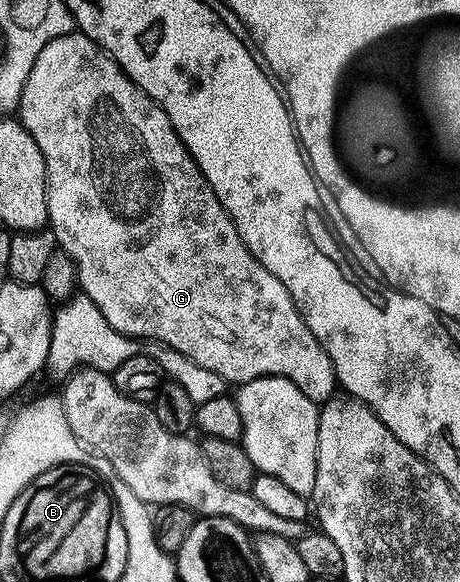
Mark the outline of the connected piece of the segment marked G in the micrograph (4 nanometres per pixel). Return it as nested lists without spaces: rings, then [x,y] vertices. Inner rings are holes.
[[[73,29],[67,35],[54,37],[36,55],[34,65],[26,77],[26,85],[22,89],[18,118],[34,137],[38,149],[42,149],[42,157],[48,174],[48,227],[56,234],[59,250],[64,251],[76,264],[78,287],[83,294],[98,305],[102,317],[110,321],[110,325],[118,333],[129,335],[132,339],[159,343],[178,353],[182,353],[190,361],[202,365],[202,369],[210,369],[210,373],[218,373],[225,384],[239,385],[260,379],[263,375],[277,375],[288,379],[310,401],[323,405],[337,394],[336,370],[322,345],[310,333],[306,321],[300,316],[300,310],[290,297],[286,285],[270,273],[250,253],[250,249],[242,241],[234,221],[226,213],[226,209],[218,201],[214,189],[206,181],[206,177],[198,169],[194,157],[186,149],[186,145],[178,137],[174,125],[170,125],[170,117],[146,92],[130,81],[126,72],[110,58],[103,49],[90,37],[81,35]]]

